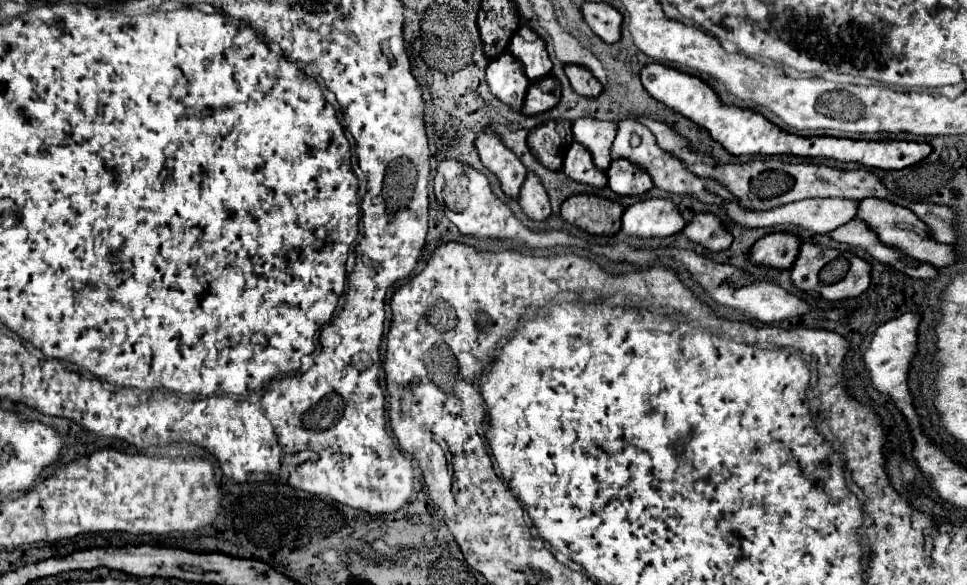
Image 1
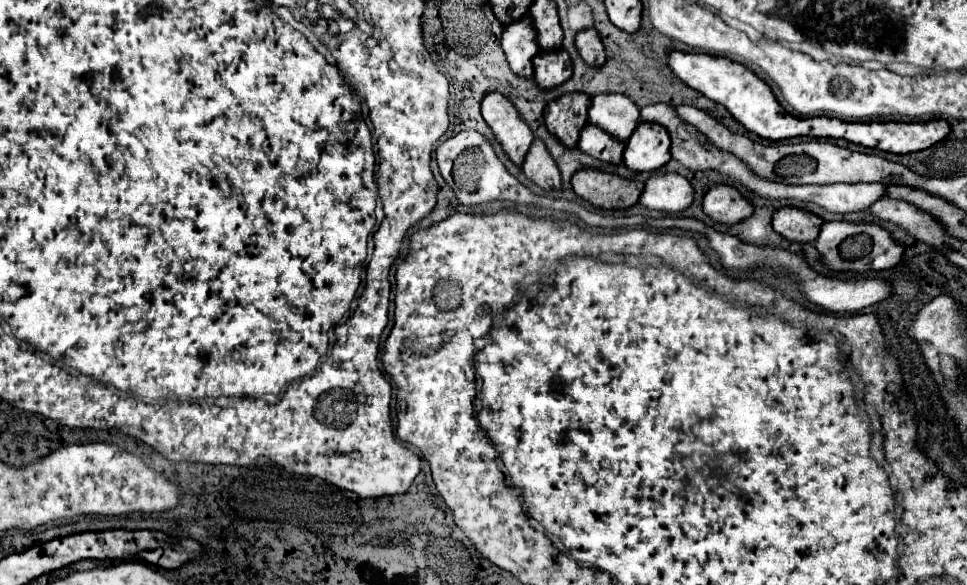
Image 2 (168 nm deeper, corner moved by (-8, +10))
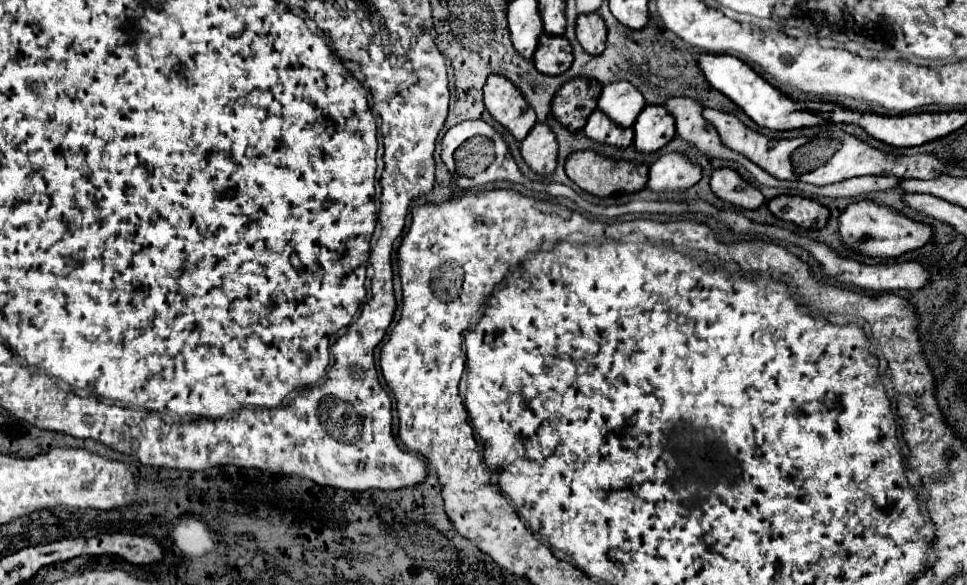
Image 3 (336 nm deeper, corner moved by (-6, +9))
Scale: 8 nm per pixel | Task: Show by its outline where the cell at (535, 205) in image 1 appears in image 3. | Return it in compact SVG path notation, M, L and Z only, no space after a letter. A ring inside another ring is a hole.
M536 123L526 139L522 141L522 157L528 163L528 167L534 173L548 175L556 169L556 153L558 153L558 141L548 125Z

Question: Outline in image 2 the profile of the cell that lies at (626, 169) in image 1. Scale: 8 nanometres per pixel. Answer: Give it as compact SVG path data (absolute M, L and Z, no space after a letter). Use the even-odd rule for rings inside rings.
M640 124L624 148L624 164L632 172L654 172L670 160L668 132L658 124Z

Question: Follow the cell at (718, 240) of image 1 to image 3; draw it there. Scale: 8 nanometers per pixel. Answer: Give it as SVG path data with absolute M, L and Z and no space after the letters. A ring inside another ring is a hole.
M730 167L714 169L710 177L710 187L720 199L742 209L758 209L764 203L764 195L760 193L760 189L746 183L740 173Z

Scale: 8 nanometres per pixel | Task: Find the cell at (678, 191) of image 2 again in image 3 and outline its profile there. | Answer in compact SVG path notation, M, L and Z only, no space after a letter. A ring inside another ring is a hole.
M672 151L660 155L650 167L648 187L654 191L676 191L688 189L702 177L702 167L690 161L686 155Z

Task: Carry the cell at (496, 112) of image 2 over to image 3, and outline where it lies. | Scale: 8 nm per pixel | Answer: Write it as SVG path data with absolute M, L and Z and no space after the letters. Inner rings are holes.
M492 73L488 77L484 85L484 103L490 115L518 141L522 141L536 123L536 113L522 97L522 91L500 73Z

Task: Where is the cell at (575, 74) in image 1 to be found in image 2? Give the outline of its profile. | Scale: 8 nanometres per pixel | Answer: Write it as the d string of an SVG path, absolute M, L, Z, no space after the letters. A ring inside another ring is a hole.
M588 28L588 30L582 30L576 34L576 48L578 48L578 54L580 58L588 64L588 66L594 66L594 68L600 68L604 62L606 62L606 54L604 54L604 46L600 42L600 36L594 28Z

